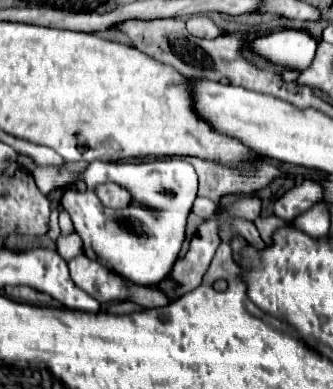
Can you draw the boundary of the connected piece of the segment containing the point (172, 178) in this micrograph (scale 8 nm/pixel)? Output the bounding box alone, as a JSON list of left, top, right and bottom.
[34,158,198,286]

